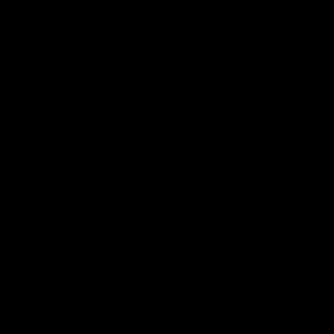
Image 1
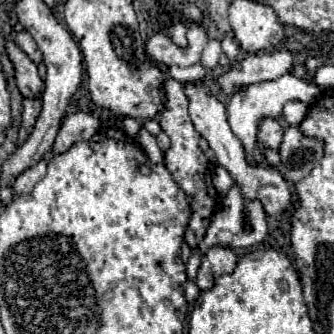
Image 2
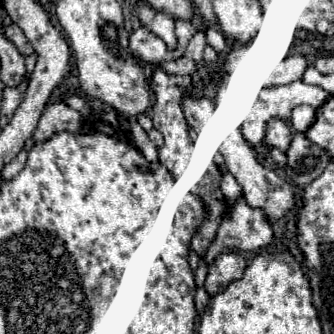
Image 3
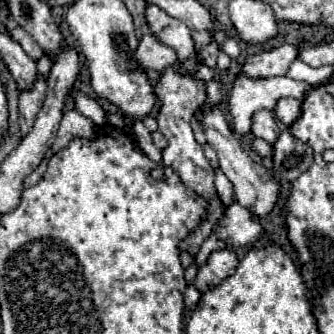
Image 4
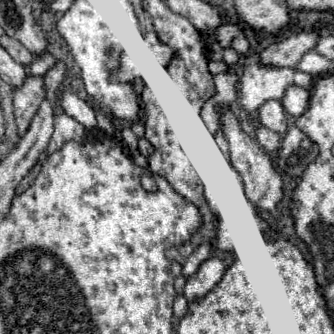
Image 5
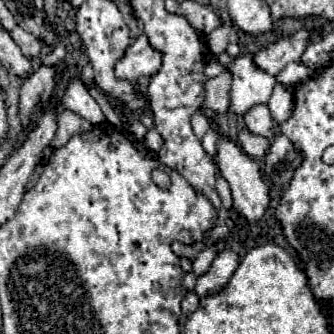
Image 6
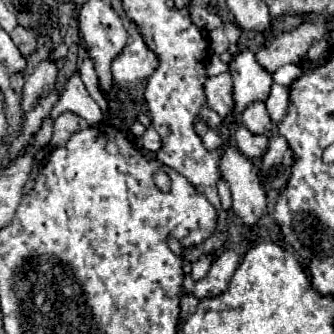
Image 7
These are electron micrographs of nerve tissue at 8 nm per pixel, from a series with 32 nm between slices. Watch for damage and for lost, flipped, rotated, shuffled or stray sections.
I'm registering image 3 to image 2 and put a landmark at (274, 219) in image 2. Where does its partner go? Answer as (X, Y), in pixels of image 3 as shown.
(282, 223)

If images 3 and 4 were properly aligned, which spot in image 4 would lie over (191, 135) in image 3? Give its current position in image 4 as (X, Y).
(200, 139)

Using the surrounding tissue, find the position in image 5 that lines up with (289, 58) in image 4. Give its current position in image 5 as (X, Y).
(304, 49)

